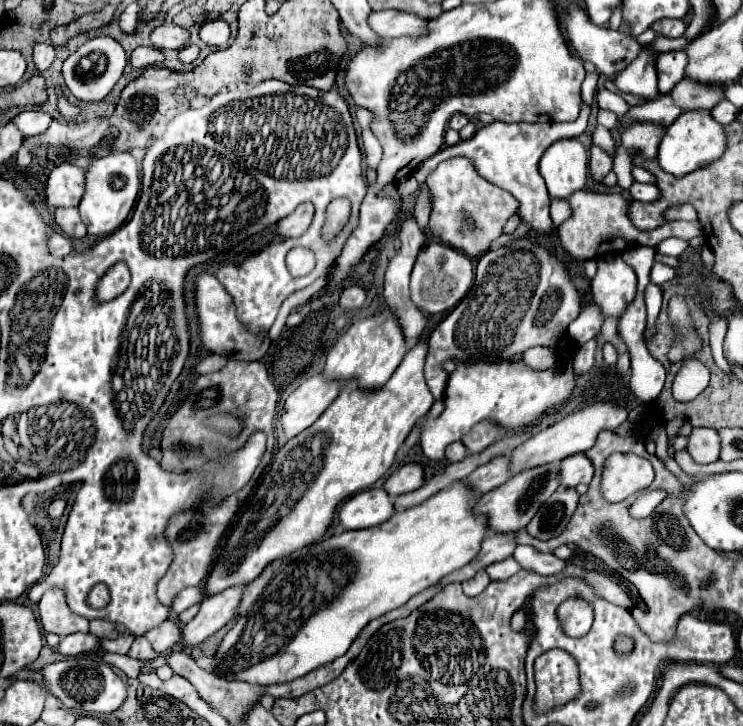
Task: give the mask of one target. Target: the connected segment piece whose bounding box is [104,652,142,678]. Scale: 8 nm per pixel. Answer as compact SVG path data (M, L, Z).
M110 652L104 654L104 662L110 664L110 666L120 668L128 678L136 678L138 672L140 672L140 668L142 668L142 662L138 662L138 660L134 660L134 658L128 658L128 656L110 654Z

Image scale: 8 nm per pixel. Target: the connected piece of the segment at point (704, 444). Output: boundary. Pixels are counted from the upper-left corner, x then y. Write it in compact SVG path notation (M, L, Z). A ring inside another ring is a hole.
M694 428L688 440L688 454L698 464L712 464L720 458L720 434L716 430Z

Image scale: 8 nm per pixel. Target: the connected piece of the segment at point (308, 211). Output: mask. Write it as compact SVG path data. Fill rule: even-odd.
M310 202L308 204L300 204L288 218L284 218L284 220L278 222L276 232L282 234L284 238L302 236L310 228L312 218L314 218L314 206Z

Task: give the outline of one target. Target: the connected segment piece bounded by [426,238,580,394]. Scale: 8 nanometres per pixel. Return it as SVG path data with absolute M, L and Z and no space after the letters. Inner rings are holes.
M520 238L508 246L488 250L486 254L480 256L476 264L476 278L464 300L460 300L460 304L430 334L426 378L432 394L444 394L448 372L442 368L442 364L446 360L458 360L466 364L474 364L474 362L498 364L498 362L514 360L534 346L544 346L560 354L562 344L570 344L568 324L578 316L578 312L580 312L580 294L572 286L564 264L554 256L550 256L546 248L542 248L530 238Z

